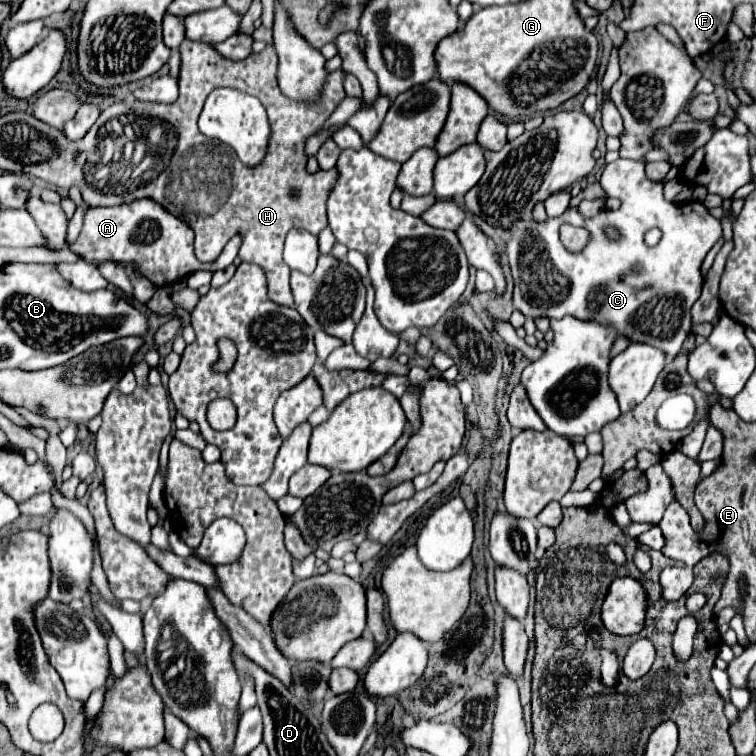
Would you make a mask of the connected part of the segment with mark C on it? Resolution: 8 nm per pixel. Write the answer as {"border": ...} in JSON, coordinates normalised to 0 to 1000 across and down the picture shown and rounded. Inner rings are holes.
{"border":[[[817,210],[812,216],[804,216],[796,229],[794,245],[807,261],[817,261],[823,266],[817,279],[796,279],[788,287],[770,287],[765,282],[765,274],[754,274],[735,290],[722,290],[717,295],[706,292],[704,287],[685,290],[680,300],[672,303],[675,319],[669,321],[669,337],[675,343],[675,358],[680,369],[680,406],[704,422],[720,417],[725,422],[741,422],[746,417],[759,417],[765,422],[788,422],[799,430],[815,433],[817,440],[833,446],[836,454],[857,454],[862,459],[873,459],[884,470],[884,478],[889,478],[899,467],[902,454],[913,440],[913,409],[926,393],[929,377],[926,353],[937,332],[955,313],[955,298],[937,282],[937,276],[931,276],[931,269],[915,266],[894,271],[881,266],[876,258],[876,245],[854,234],[849,213]],[[746,295],[780,306],[780,319],[770,332],[757,335],[749,332],[746,324],[741,324],[738,303]],[[799,298],[817,300],[823,311],[820,319],[804,316],[799,311]],[[862,300],[870,300],[878,311],[868,327],[854,327],[852,308]]]}

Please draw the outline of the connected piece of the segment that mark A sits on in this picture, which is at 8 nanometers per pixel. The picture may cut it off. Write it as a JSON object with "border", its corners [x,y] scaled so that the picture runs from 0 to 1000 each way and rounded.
{"border":[[[183,263],[156,274],[127,274],[116,276],[111,290],[111,303],[103,316],[93,321],[93,332],[106,337],[114,348],[135,351],[140,345],[148,348],[180,348],[185,361],[201,372],[206,380],[228,377],[233,369],[243,369],[257,358],[288,358],[302,351],[315,337],[320,316],[307,313],[294,329],[291,340],[280,348],[267,348],[257,337],[257,308],[241,292],[225,284],[217,274],[198,263]]]}

